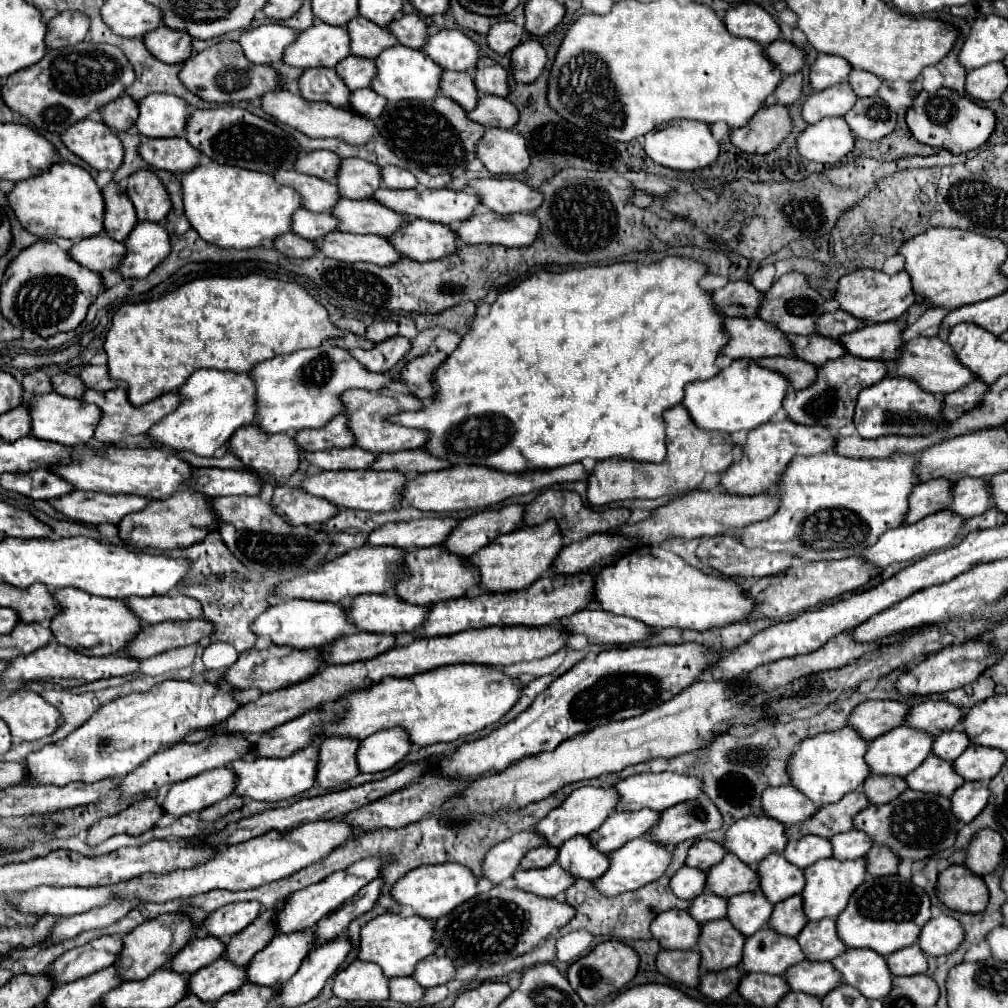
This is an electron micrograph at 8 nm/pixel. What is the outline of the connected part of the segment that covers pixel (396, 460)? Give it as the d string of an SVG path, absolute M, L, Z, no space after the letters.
M426 448L404 450L396 454L380 454L372 464L374 470L400 470L404 474L424 474L432 470L448 468L448 460L440 460Z

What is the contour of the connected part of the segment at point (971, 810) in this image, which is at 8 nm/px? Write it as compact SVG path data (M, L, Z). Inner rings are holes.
M964 782L950 798L952 814L960 822L970 822L988 804L988 798L990 790L986 788L986 782Z

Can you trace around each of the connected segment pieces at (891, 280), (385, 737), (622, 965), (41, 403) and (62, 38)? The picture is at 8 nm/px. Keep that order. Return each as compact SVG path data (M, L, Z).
M856 270L838 280L836 300L840 308L868 322L888 322L898 320L910 306L916 304L916 294L912 290L912 280L906 270L896 274L886 274L882 270Z
M388 728L380 730L360 742L356 752L360 772L382 772L404 760L412 750L412 742L406 730Z
M606 940L568 968L568 982L584 1004L596 1006L604 1002L608 996L622 990L636 976L636 972L638 972L638 954L618 940Z
M56 392L46 394L44 398L32 398L26 404L30 406L30 414L32 414L32 434L40 440L58 442L64 446L88 444L94 438L94 430L102 416L102 410L98 410L96 404L86 404L78 398L64 398Z
M60 12L48 22L46 48L58 50L74 42L82 42L88 34L88 18L76 12Z

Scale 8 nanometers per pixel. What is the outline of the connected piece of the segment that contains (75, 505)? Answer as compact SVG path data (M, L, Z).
M80 492L54 500L52 506L66 514L70 520L78 520L84 524L118 524L126 514L140 512L148 506L148 498L144 496L110 496L100 492Z

